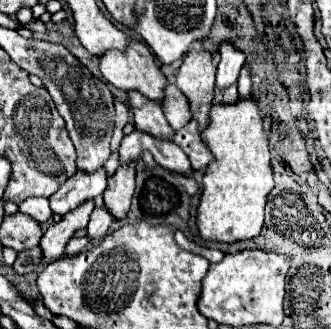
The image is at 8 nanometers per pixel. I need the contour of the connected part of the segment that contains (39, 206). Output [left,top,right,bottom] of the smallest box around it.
[19,198,53,224]

